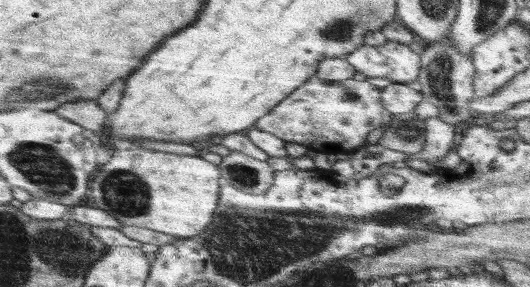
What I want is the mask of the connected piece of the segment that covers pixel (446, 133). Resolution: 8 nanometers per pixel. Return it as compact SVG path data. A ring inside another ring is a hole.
M438 117L426 118L424 122L426 142L415 158L434 164L434 160L443 158L449 149L456 145L457 130L456 127L447 126Z

